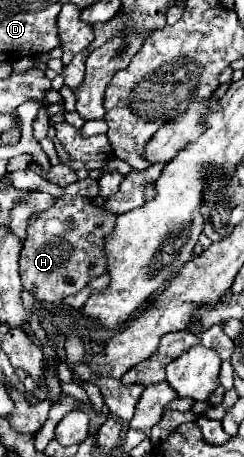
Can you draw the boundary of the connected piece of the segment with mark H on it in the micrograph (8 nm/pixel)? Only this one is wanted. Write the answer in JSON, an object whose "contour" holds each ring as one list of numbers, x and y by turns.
{"contour":[[61,195,53,207,35,213,29,219,27,239,23,241,19,259,19,275,25,291,41,303,59,303,63,297,81,291,91,279,103,273,105,255,101,245,113,225,115,215,91,205,81,195]]}

